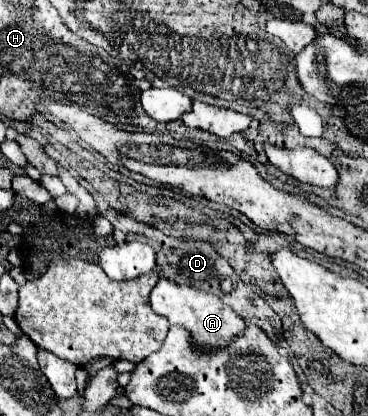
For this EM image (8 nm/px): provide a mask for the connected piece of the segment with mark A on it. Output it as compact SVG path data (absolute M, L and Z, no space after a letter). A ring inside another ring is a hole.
M161 278L157 286L151 290L151 308L157 314L165 316L169 324L179 324L187 328L193 334L193 340L203 348L221 348L223 344L229 344L233 336L241 334L245 328L245 320L237 316L237 312L231 306L223 304L219 296L211 292L203 292L199 288L175 284L167 278Z

